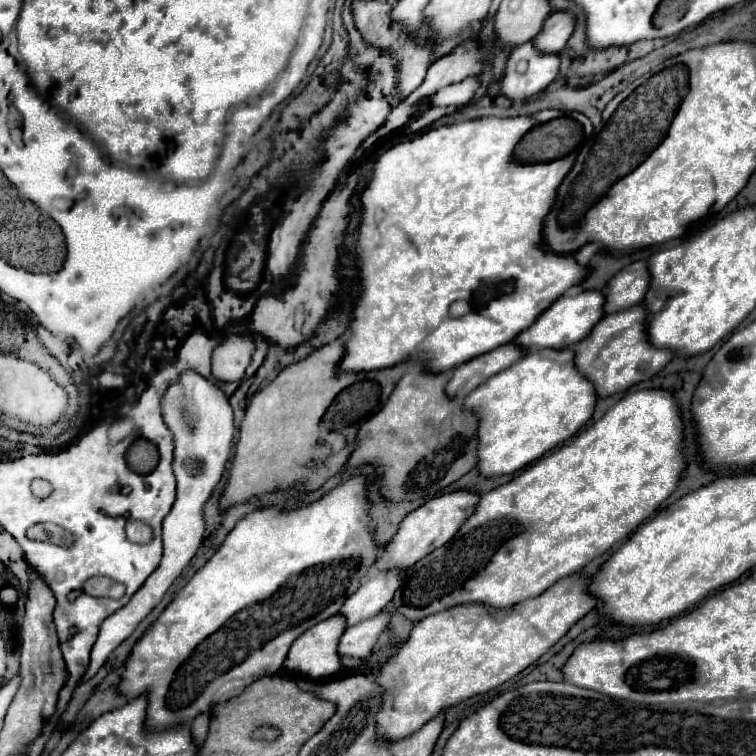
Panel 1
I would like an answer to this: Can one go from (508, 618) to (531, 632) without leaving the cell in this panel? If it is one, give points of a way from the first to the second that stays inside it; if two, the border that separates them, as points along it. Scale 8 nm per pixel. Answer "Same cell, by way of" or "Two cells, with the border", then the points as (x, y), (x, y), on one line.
Same cell, by way of (520, 621)

